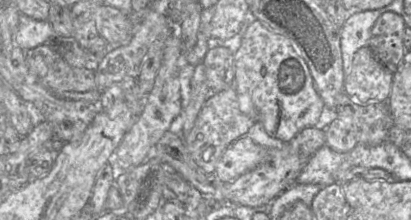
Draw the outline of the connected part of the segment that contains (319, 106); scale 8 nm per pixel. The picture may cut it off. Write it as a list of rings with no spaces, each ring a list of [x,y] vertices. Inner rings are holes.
[[[258,20],[250,23],[244,30],[241,44],[234,53],[233,88],[240,98],[240,110],[259,122],[269,136],[283,143],[290,142],[301,130],[314,127],[325,106],[314,87],[310,70],[298,45],[287,36],[270,30]]]

